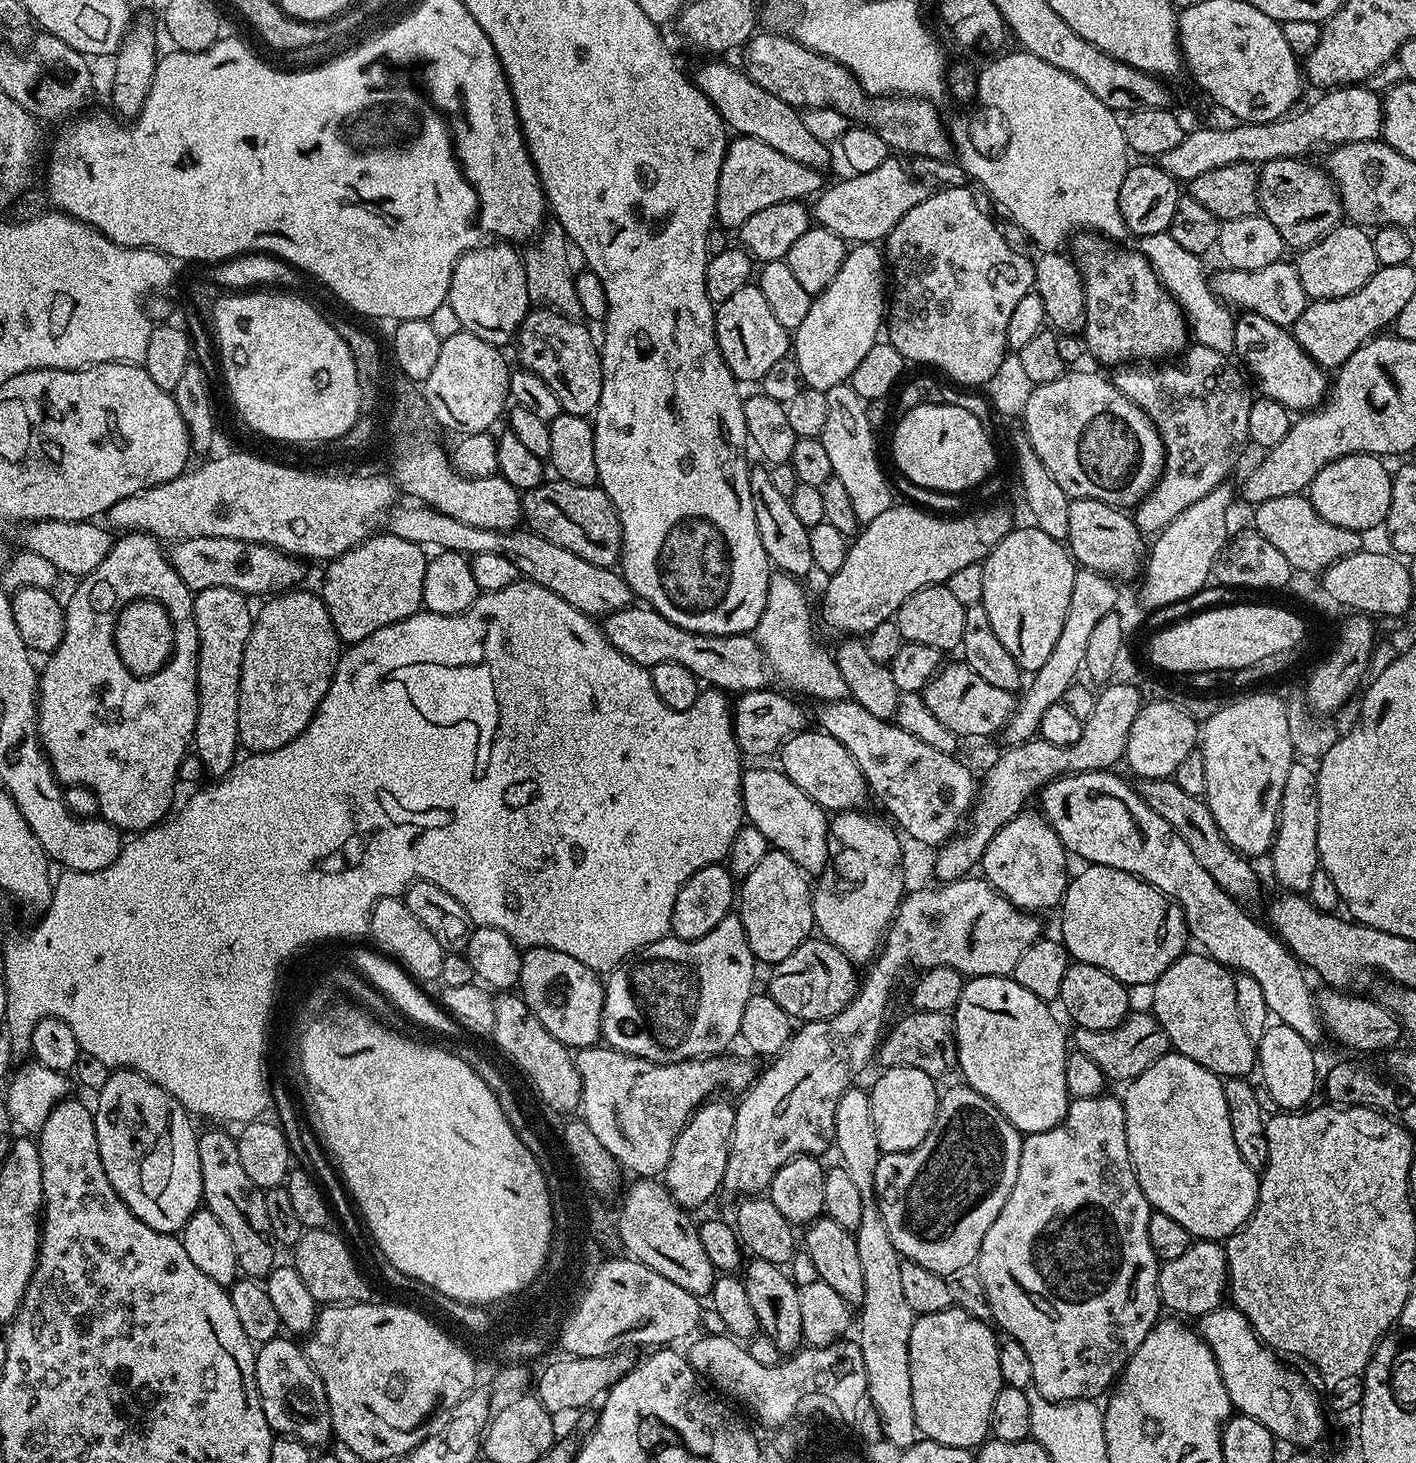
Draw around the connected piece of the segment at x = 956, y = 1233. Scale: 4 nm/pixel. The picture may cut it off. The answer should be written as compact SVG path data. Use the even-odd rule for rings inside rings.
M957 1082L953 1088L948 1088L945 1092L943 1089L936 1105L934 1126L930 1126L926 1138L922 1138L922 1142L918 1142L918 1146L914 1146L908 1152L883 1153L878 1162L878 1170L874 1170L876 1206L882 1214L882 1222L886 1222L886 1231L890 1234L890 1242L894 1242L901 1257L905 1260L912 1260L920 1266L926 1266L934 1274L945 1278L952 1278L955 1272L960 1272L963 1268L971 1269L975 1265L976 1255L982 1246L982 1238L986 1238L986 1230L990 1230L990 1226L994 1226L994 1218L998 1218L1002 1206L1006 1206L1006 1198L1010 1198L1010 1190L1014 1190L1014 1178L1018 1178L1018 1162L1022 1158L1023 1145L1021 1132L1008 1121L1006 1114L1002 1114L1002 1110L998 1110L998 1106L994 1106L994 1102L987 1100L981 1092L969 1088L963 1082Z

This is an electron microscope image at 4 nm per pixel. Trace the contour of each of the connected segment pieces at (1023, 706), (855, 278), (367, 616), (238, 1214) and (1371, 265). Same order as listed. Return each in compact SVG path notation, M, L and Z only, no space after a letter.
M1087 570L1077 571L1074 578L1074 590L1070 590L1070 610L1066 610L1066 622L1062 622L1062 631L1058 634L1058 642L1054 642L1054 650L1050 650L1050 658L1046 658L1046 662L1042 662L1040 669L1031 677L1032 685L1028 689L1026 689L1027 687L1023 689L1024 697L1021 695L1017 699L1012 719L1002 729L1002 736L1008 739L1009 745L1025 744L1027 740L1033 739L1039 733L1042 714L1046 714L1046 710L1050 710L1050 706L1061 703L1068 688L1077 683L1079 676L1076 675L1081 675L1086 662L1086 650L1090 646L1092 631L1098 626L1098 621L1104 618L1108 612L1117 611L1116 603L1120 600L1120 592L1115 587L1119 588L1109 577L1100 576L1097 572Z
M856 244L849 247L844 255L842 270L834 276L834 282L815 297L810 306L810 314L802 321L802 326L794 329L794 355L798 370L802 370L805 385L814 390L829 392L834 386L849 383L858 370L858 362L877 344L882 325L886 320L886 261L883 251L876 244Z
M373 534L336 559L327 561L322 589L324 605L330 614L330 622L334 622L334 630L345 645L362 642L362 638L370 638L374 630L382 630L382 626L390 626L402 618L413 616L421 611L424 603L424 579L429 562L429 557L424 556L425 549L414 542L406 542L406 538L383 535Z
M203 1132L196 1137L198 1142L198 1166L202 1166L202 1194L204 1195L202 1204L222 1222L222 1227L226 1229L226 1234L230 1242L234 1245L234 1254L238 1258L240 1272L248 1278L264 1278L273 1268L277 1267L277 1249L270 1235L270 1218L266 1218L266 1202L264 1192L246 1175L246 1170L242 1166L242 1158L238 1154L236 1136L228 1132Z
M1351 222L1341 223L1321 240L1303 249L1294 260L1298 278L1302 278L1302 290L1312 300L1333 300L1346 294L1354 294L1377 270L1372 237L1363 227Z

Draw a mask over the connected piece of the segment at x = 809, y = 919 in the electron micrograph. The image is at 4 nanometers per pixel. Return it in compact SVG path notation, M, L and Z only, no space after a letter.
M770 848L760 862L752 868L748 876L741 881L742 888L738 890L738 915L746 930L746 938L750 943L751 952L761 963L775 964L784 961L790 953L807 939L813 931L812 886L807 882L807 875L800 869L789 855L782 851Z

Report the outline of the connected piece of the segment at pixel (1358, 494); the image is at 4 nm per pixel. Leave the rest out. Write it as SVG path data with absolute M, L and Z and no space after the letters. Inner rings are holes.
M1355 452L1331 460L1318 470L1316 477L1309 482L1306 495L1326 522L1334 522L1334 526L1349 528L1355 532L1367 533L1367 528L1379 529L1390 510L1390 486L1392 472L1379 456L1371 456L1368 452Z

